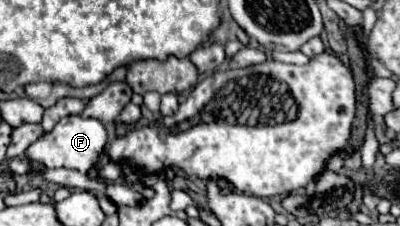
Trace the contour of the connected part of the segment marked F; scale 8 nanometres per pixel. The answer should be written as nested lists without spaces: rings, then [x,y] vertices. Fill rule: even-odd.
[[[69,115],[63,117],[49,133],[33,141],[27,147],[25,157],[43,167],[67,167],[67,169],[77,169],[81,173],[89,173],[95,167],[105,145],[107,145],[107,131],[101,121],[83,119],[81,115]]]

